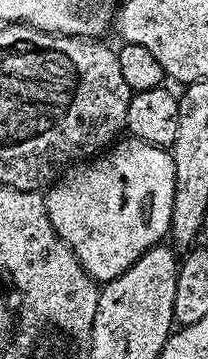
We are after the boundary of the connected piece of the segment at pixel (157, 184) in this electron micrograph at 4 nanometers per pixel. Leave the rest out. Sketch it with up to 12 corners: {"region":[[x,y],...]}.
{"region":[[126,136],[44,197],[105,284],[167,237],[173,153]]}

